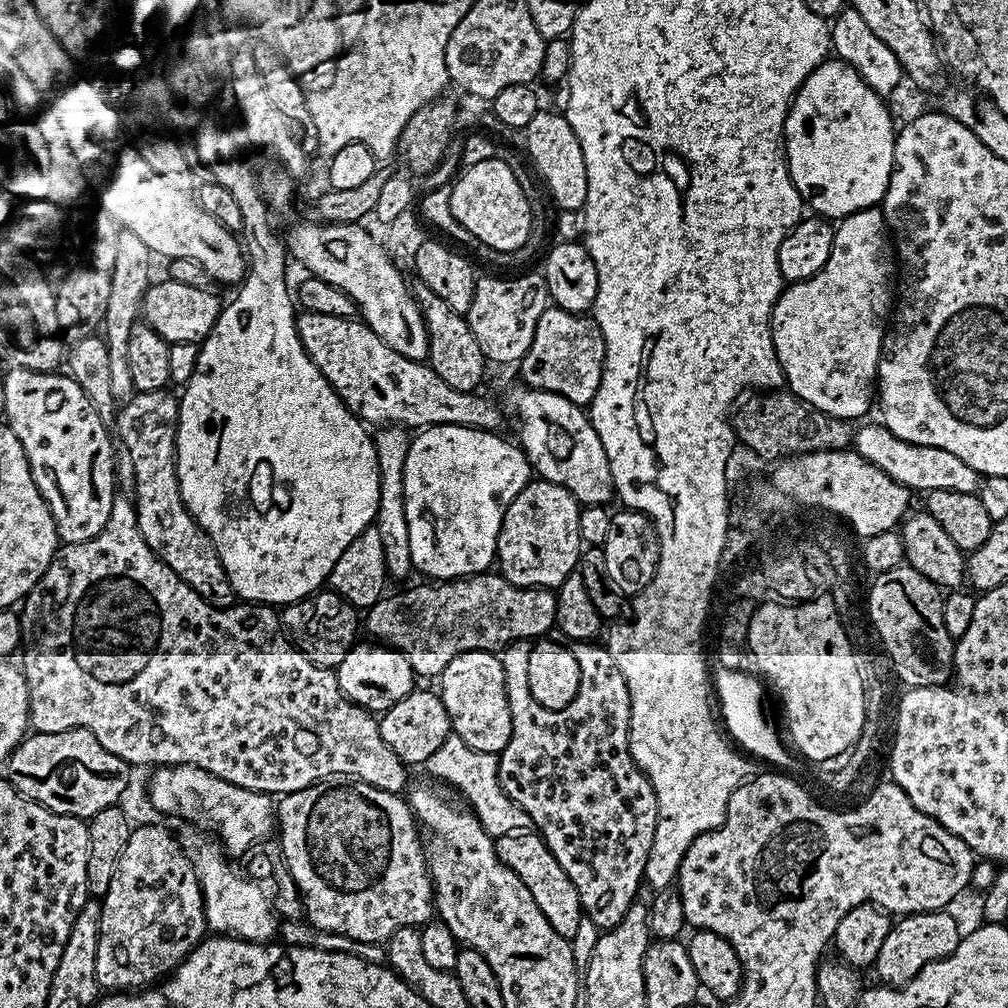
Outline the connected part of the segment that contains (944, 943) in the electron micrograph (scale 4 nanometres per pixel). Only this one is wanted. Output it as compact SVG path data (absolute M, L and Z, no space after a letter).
M945 911L918 912L911 916L901 916L893 923L890 934L886 934L886 942L882 942L882 950L878 950L878 958L874 971L880 975L879 983L884 986L902 986L910 982L932 960L941 960L949 956L960 944L954 921Z

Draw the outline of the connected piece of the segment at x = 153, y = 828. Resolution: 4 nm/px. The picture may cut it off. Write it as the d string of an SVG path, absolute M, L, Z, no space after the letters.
M144 824L133 827L130 838L126 842L126 850L122 850L122 858L118 858L118 866L114 870L114 878L110 878L110 890L102 897L100 905L100 937L98 938L98 982L100 988L104 990L143 990L157 982L169 977L176 971L188 955L191 954L200 941L206 935L206 925L204 923L204 895L200 889L200 881L196 878L196 865L193 857L172 837L172 832L168 828L163 828L160 824Z

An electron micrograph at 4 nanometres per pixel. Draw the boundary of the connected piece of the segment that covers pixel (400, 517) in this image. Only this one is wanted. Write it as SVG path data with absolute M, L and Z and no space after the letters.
M384 426L375 433L374 443L378 454L380 470L380 498L374 527L380 534L383 549L386 550L386 570L393 581L404 580L413 575L412 558L410 556L410 526L406 526L406 486L404 471L410 436L403 427Z

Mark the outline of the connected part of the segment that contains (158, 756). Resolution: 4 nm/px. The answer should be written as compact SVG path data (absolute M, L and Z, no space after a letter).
M123 450L117 451L114 459L116 493L112 499L110 518L106 518L106 526L86 542L64 544L52 559L52 565L48 567L46 574L42 574L42 578L22 601L24 612L19 613L22 653L24 652L22 671L28 679L32 694L31 727L38 732L65 732L71 728L85 728L94 734L94 738L98 738L98 742L102 742L102 746L106 746L106 750L110 750L110 754L118 754L118 758L122 758L130 766L189 764L198 766L226 782L234 782L234 786L242 786L255 792L287 794L327 781L329 778L351 778L366 782L370 786L378 786L378 790L403 793L409 787L409 769L400 761L398 754L394 754L394 750L386 746L380 733L379 719L355 704L353 700L346 698L346 694L338 686L338 678L333 669L310 662L306 654L297 650L280 623L280 612L273 605L236 602L230 608L215 608L213 604L203 600L177 572L170 570L170 566L166 566L166 562L156 555L146 538L142 538L142 530L138 524L134 495L134 462L130 462L130 454Z

